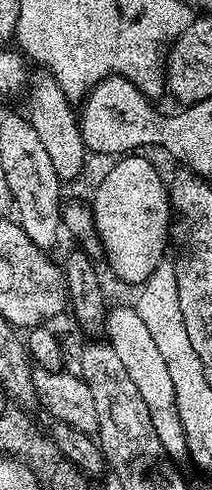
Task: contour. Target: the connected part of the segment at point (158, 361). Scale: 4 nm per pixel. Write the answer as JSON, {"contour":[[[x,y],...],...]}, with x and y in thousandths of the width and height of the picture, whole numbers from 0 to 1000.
{"contour":[[[627,622],[528,627],[495,643],[491,682],[519,706],[538,710],[571,733],[571,741],[608,761],[613,773],[646,786],[670,816],[703,835],[708,857],[722,859],[731,888],[764,904],[764,914],[797,935],[835,947],[892,937],[887,908],[877,906],[873,876],[858,873],[854,851],[840,849],[835,804],[821,784],[807,782],[802,759],[788,757],[783,739],[764,718],[731,708],[689,661],[651,645]]]}

